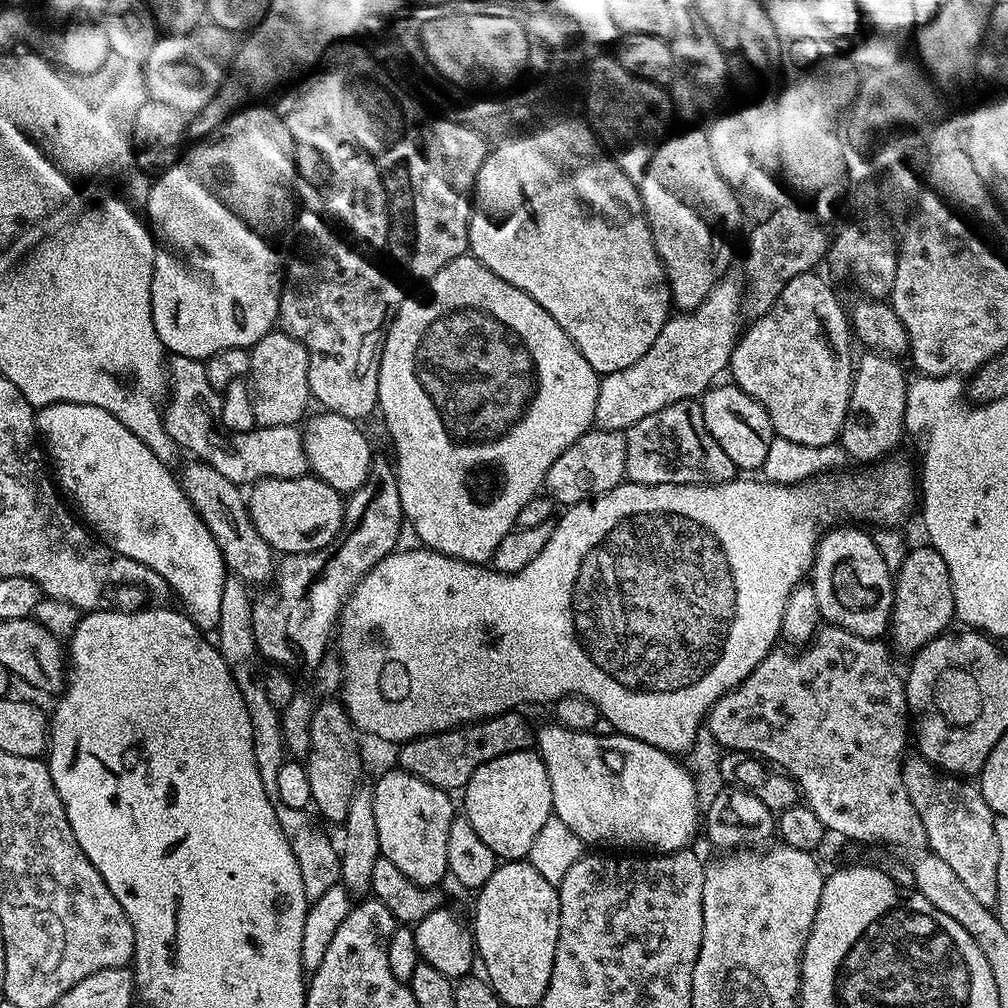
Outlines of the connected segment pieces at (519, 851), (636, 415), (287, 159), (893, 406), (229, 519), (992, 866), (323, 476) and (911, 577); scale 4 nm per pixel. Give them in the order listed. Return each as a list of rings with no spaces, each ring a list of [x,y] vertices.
[[[532,750],[502,754],[502,758],[478,766],[462,795],[463,815],[474,826],[478,838],[504,862],[524,860],[534,846],[534,838],[538,838],[538,830],[554,815],[546,766],[543,758]]]
[[[729,274],[719,280],[697,308],[669,315],[658,338],[654,338],[654,346],[634,366],[600,376],[598,402],[594,406],[595,427],[624,432],[634,422],[642,422],[646,414],[658,414],[658,410],[674,402],[703,397],[723,377],[723,372],[725,375],[734,346],[742,335],[740,300],[744,286],[734,276]]]
[[[244,106],[239,110],[232,113],[227,120],[224,121],[224,125],[221,126],[220,131],[215,133],[211,138],[201,139],[199,142],[187,149],[181,155],[180,159],[172,164],[164,172],[159,173],[151,181],[148,189],[148,206],[146,209],[146,219],[154,233],[154,239],[156,241],[156,257],[154,258],[154,282],[152,283],[152,289],[150,290],[150,298],[152,299],[152,317],[154,318],[154,330],[158,330],[158,338],[164,344],[165,349],[172,356],[185,356],[191,360],[199,360],[201,362],[207,361],[208,357],[218,354],[222,350],[227,348],[246,348],[251,349],[253,344],[257,344],[262,337],[268,332],[273,331],[274,325],[277,323],[280,314],[280,286],[282,283],[282,262],[280,266],[280,260],[276,257],[276,248],[267,240],[267,236],[271,234],[275,228],[280,228],[283,224],[293,223],[294,220],[294,189],[298,183],[296,178],[296,159],[294,158],[294,142],[290,138],[290,132],[286,130],[286,124],[282,122],[279,111],[273,110],[272,112],[268,108],[248,108],[252,106]]]
[[[868,352],[864,357],[857,359],[854,364],[852,374],[852,393],[850,402],[846,410],[844,425],[840,431],[838,441],[841,448],[844,449],[845,457],[861,460],[861,465],[868,466],[873,462],[879,462],[885,458],[891,457],[892,452],[900,444],[900,439],[906,436],[904,424],[904,415],[906,414],[906,396],[909,377],[904,376],[900,369],[901,361],[899,359],[882,356],[879,352]]]
[[[195,458],[189,459],[189,461],[188,465],[186,465],[187,463],[183,465],[184,473],[179,473],[178,476],[181,489],[194,506],[196,513],[202,518],[206,530],[210,530],[210,534],[222,554],[227,571],[249,585],[267,585],[275,573],[278,560],[272,547],[268,545],[266,538],[262,538],[262,534],[258,534],[258,530],[250,518],[248,501],[241,485],[230,482],[230,478],[218,474],[218,470],[214,470],[214,466]]]
[[[919,754],[911,756],[903,761],[902,778],[906,782],[906,794],[910,794],[910,802],[914,802],[918,818],[922,818],[931,855],[942,858],[982,906],[995,909],[998,898],[996,816],[975,783],[937,768]]]
[[[321,411],[319,415],[312,421],[309,419],[302,428],[311,475],[326,482],[336,492],[350,494],[368,481],[368,471],[372,469],[374,453],[364,437],[363,430],[360,429],[363,427],[357,421],[342,418],[342,414],[333,412]]]
[[[909,547],[902,566],[894,572],[890,644],[897,653],[915,654],[937,636],[945,635],[949,631],[948,623],[953,623],[956,614],[954,586],[950,582],[950,570],[946,570],[946,561],[938,550],[923,547]]]

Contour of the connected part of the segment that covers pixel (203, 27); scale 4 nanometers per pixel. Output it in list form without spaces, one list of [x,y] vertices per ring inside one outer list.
[[[207,22],[201,23],[199,28],[190,30],[186,34],[164,34],[159,37],[154,46],[150,58],[142,65],[144,69],[144,89],[148,92],[148,99],[154,102],[162,102],[165,106],[172,106],[174,110],[185,114],[195,114],[206,106],[220,92],[228,74],[233,60],[236,58],[238,40],[233,33],[222,30],[218,26]]]

